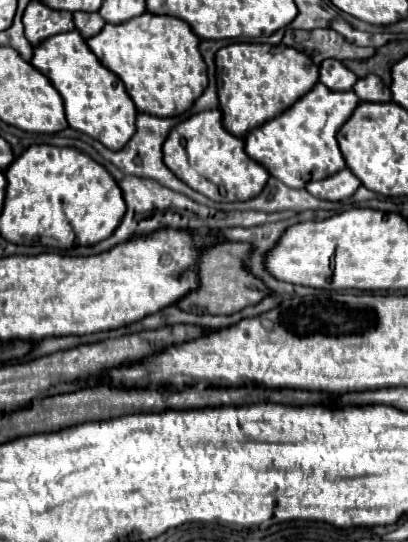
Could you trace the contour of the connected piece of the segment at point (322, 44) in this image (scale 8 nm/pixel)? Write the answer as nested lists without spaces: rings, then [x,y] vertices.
[[[332,28],[324,30],[286,30],[282,44],[290,48],[298,48],[300,52],[308,54],[316,64],[320,64],[326,58],[336,60],[368,60],[374,56],[376,48],[360,48],[352,42],[348,42],[344,36],[340,36]]]

